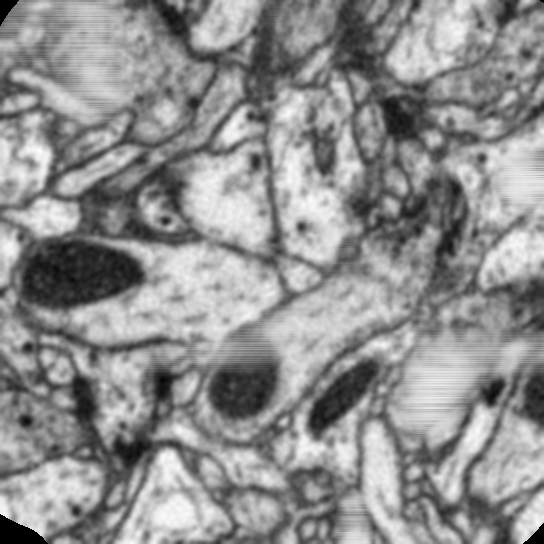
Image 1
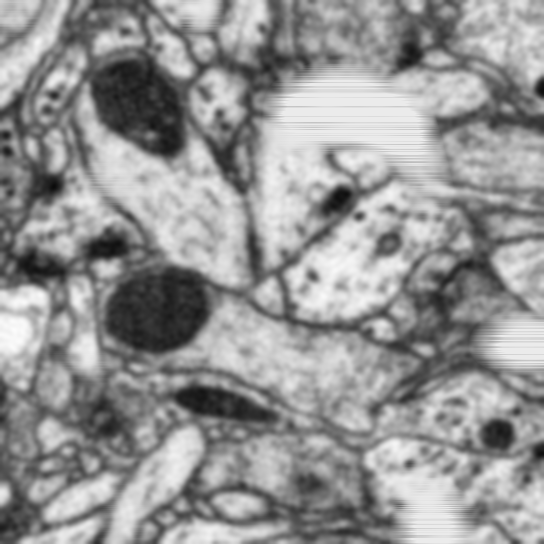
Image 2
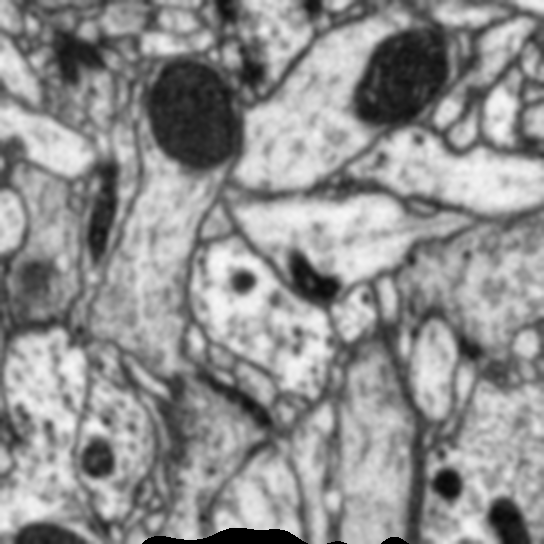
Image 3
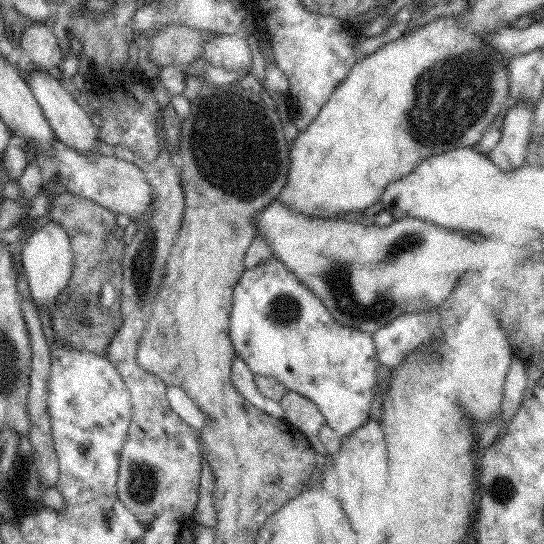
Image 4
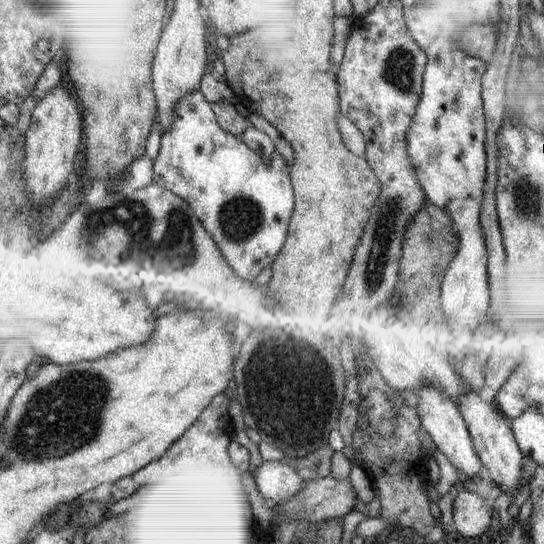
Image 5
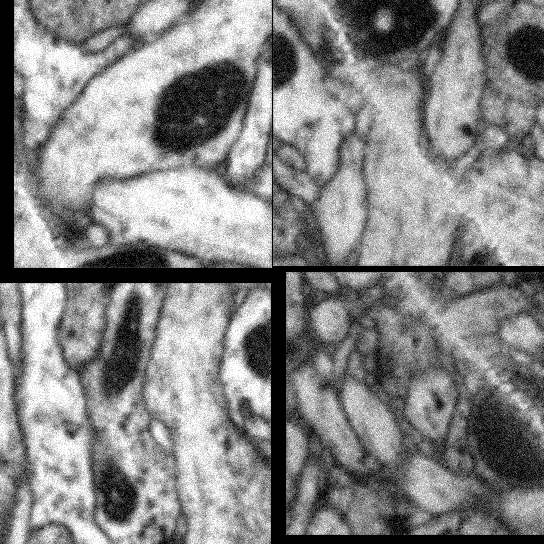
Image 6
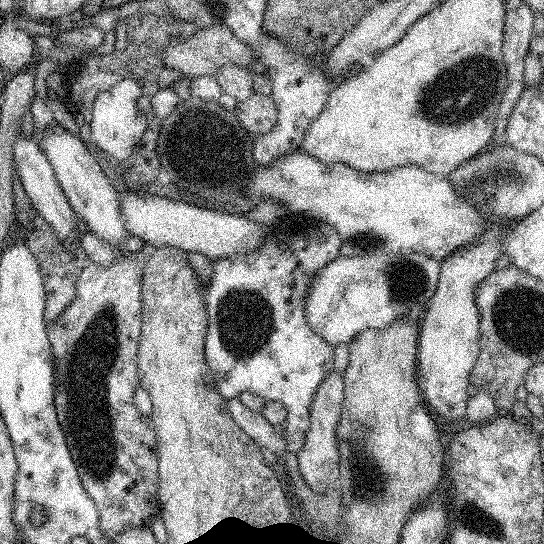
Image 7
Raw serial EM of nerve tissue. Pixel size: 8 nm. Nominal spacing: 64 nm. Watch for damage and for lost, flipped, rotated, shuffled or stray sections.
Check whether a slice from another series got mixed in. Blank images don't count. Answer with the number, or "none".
none

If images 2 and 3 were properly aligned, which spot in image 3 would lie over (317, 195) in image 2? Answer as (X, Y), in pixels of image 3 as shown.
(321, 264)

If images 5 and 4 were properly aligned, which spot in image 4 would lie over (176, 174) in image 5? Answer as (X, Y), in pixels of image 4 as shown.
(350, 349)

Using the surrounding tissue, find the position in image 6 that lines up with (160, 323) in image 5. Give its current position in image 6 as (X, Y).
(97, 210)

